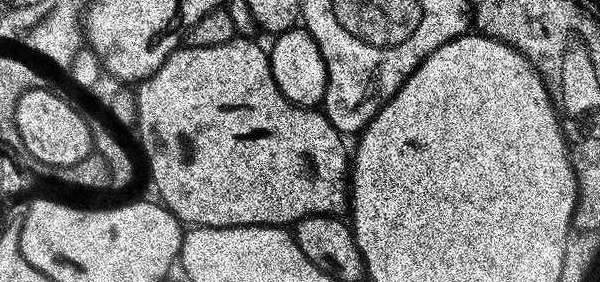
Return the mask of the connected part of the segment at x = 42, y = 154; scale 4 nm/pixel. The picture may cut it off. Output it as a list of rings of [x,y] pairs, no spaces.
[[[50,88],[26,90],[16,104],[16,124],[22,137],[22,150],[31,154],[34,162],[51,166],[71,166],[92,153],[94,141],[86,123],[87,115],[69,106]]]

